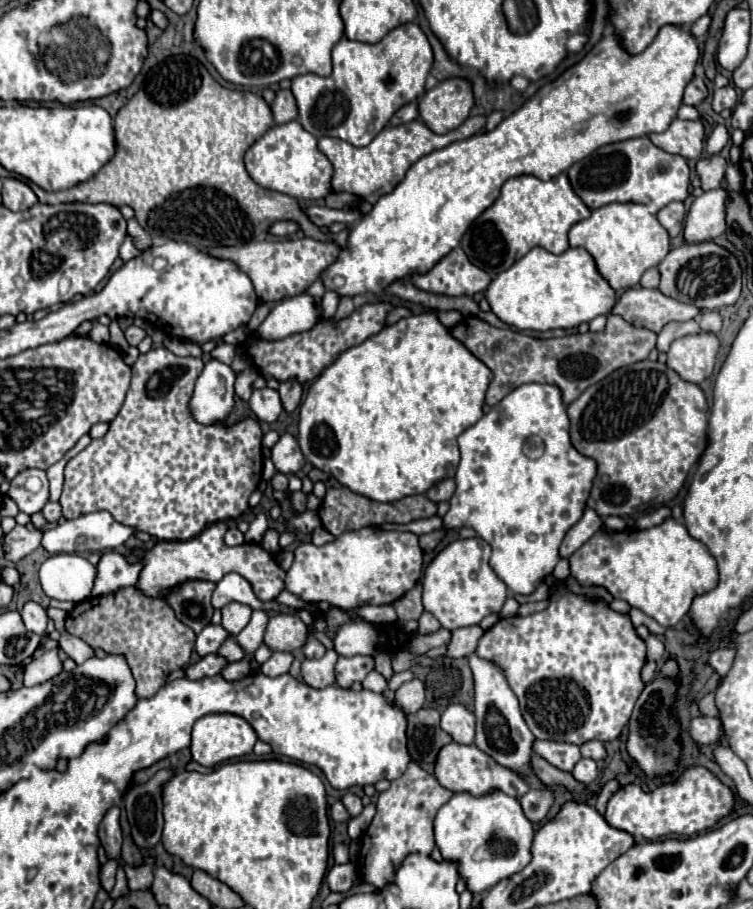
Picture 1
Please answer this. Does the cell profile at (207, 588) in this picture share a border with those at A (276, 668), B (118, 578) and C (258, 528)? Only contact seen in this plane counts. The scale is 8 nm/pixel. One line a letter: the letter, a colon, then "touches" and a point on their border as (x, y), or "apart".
A: apart
B: apart
C: apart

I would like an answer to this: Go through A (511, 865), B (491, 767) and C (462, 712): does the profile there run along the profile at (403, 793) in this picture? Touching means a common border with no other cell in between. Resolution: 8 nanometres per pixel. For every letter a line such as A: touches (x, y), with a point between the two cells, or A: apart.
A: touches (436, 815)
B: touches (441, 784)
C: apart

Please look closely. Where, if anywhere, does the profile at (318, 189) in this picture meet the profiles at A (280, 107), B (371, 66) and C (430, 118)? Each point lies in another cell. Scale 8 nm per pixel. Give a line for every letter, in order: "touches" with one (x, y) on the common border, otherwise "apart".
A: touches (285, 122)
B: touches (307, 130)
C: apart

